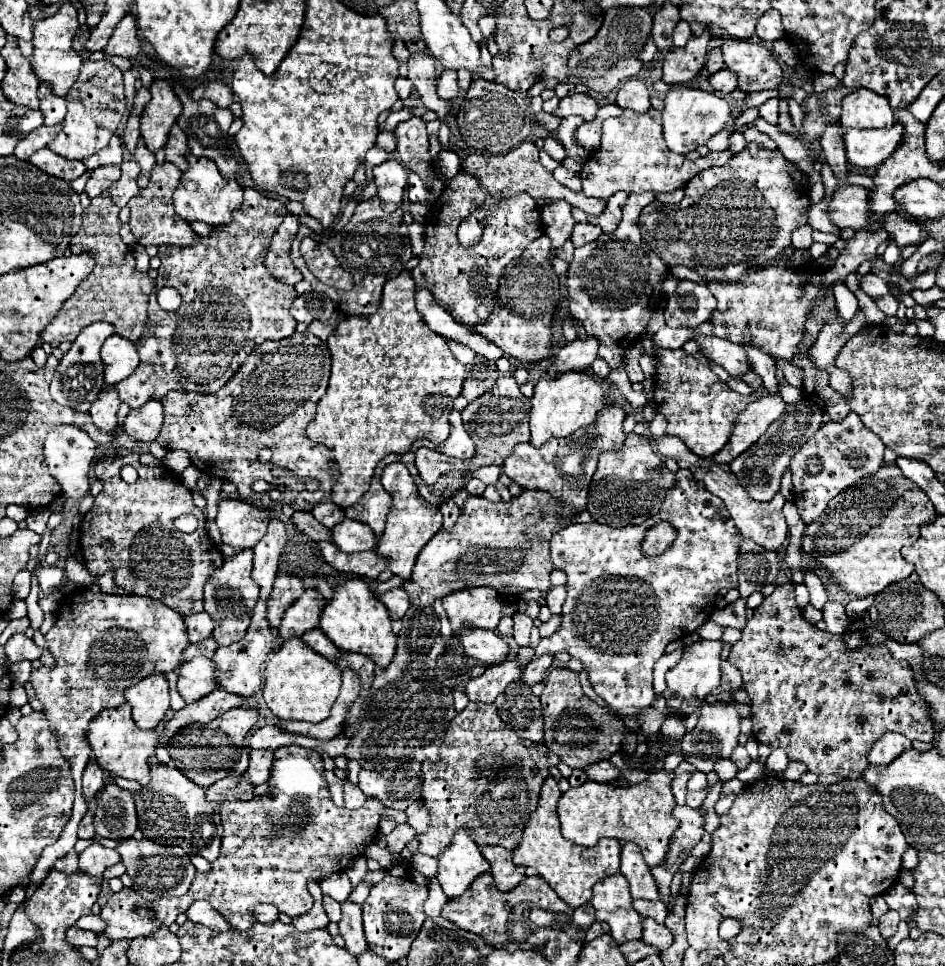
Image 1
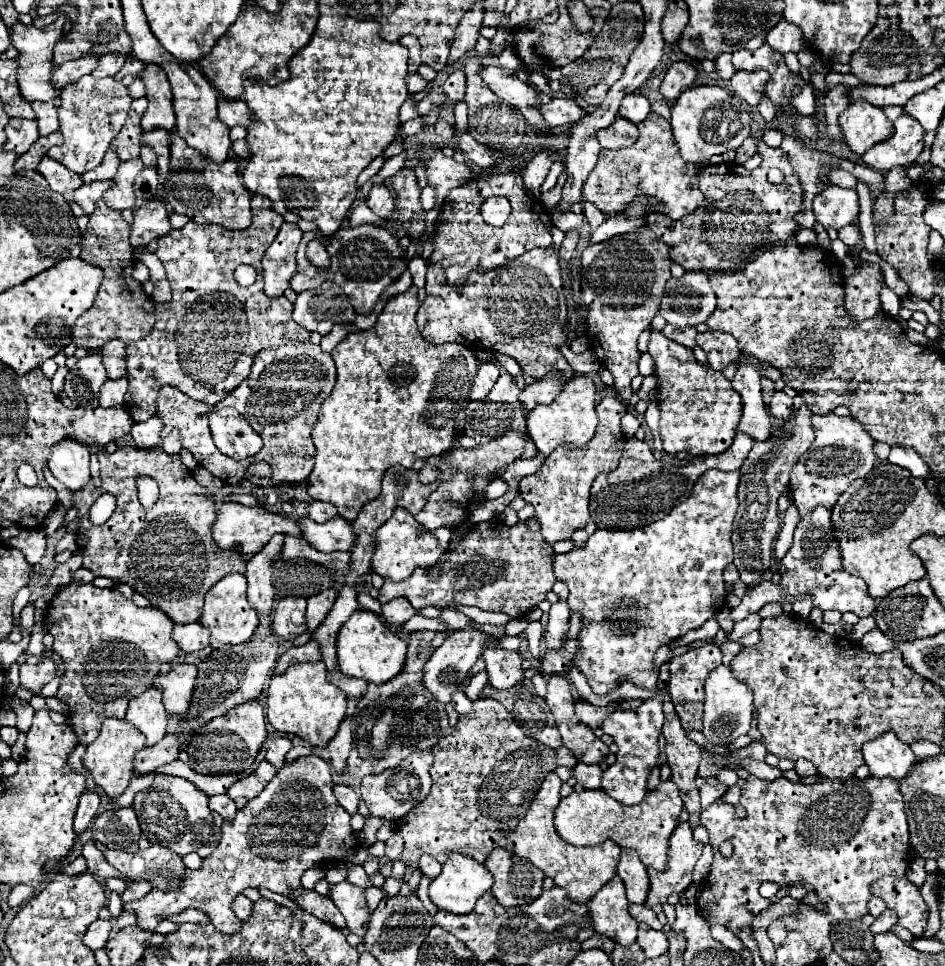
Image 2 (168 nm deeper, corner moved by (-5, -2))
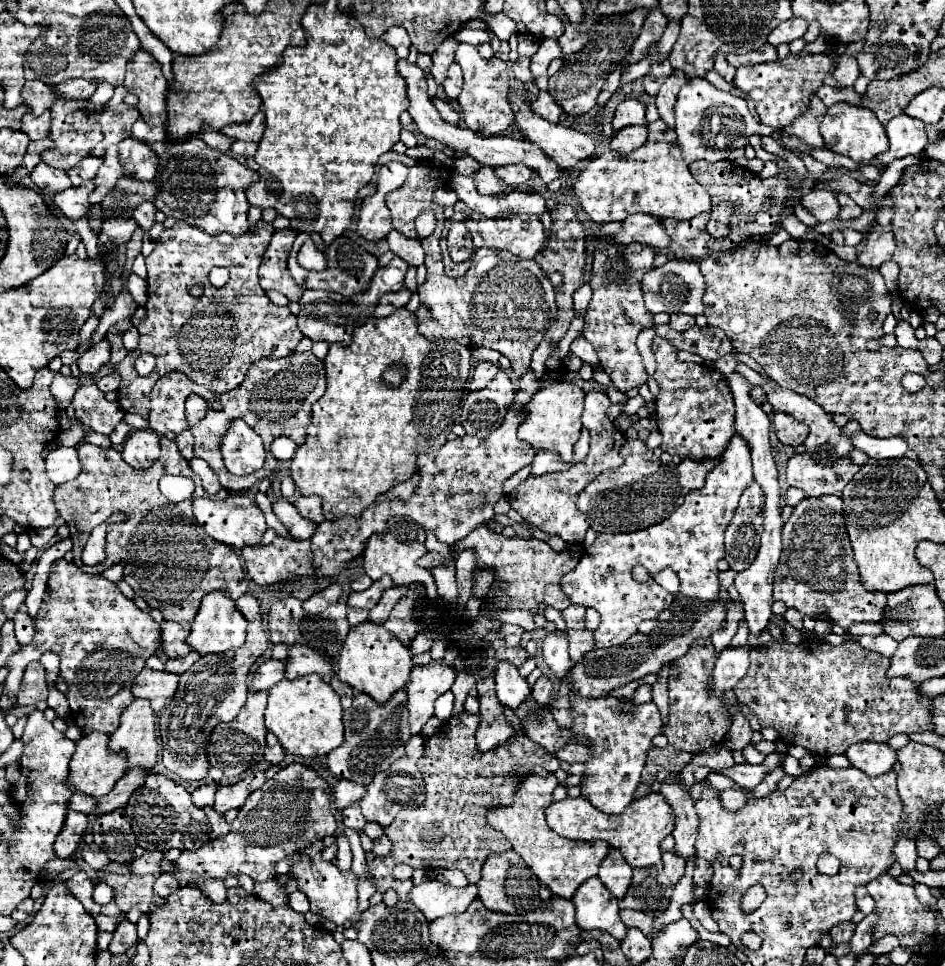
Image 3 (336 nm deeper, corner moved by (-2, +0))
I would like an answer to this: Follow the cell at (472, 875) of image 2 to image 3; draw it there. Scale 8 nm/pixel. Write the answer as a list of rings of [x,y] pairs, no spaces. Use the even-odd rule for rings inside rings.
[[[429,880],[413,886],[411,902],[425,914],[427,920],[435,920],[453,912],[465,912],[467,906],[477,898],[477,886],[455,888],[443,880]]]

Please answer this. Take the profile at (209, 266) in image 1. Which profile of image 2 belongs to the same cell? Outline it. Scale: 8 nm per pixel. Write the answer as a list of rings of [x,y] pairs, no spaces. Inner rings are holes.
[[[253,195],[251,199],[252,226],[242,232],[232,232],[222,226],[196,224],[188,222],[182,230],[172,230],[166,236],[158,238],[156,256],[162,260],[166,276],[172,286],[172,300],[168,304],[156,306],[156,324],[148,336],[138,342],[126,344],[126,364],[128,364],[129,385],[124,396],[124,408],[134,422],[144,422],[154,416],[154,402],[164,384],[178,384],[182,392],[188,392],[190,398],[202,400],[208,406],[220,402],[228,392],[232,392],[242,380],[248,378],[254,356],[260,350],[288,344],[288,342],[306,342],[310,332],[292,320],[292,302],[286,298],[268,298],[262,290],[262,266],[260,260],[266,248],[274,242],[280,224],[284,222],[280,214],[270,210],[272,201],[265,196]],[[240,264],[256,268],[258,280],[242,288],[234,280],[234,270]]]

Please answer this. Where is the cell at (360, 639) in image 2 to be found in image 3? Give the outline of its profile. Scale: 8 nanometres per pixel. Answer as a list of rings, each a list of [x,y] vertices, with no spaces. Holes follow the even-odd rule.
[[[365,620],[349,630],[339,652],[337,676],[341,682],[349,684],[351,688],[373,696],[377,702],[387,702],[393,692],[407,686],[411,668],[413,668],[413,660],[409,648],[405,648],[395,638],[395,634],[385,630],[381,624]]]

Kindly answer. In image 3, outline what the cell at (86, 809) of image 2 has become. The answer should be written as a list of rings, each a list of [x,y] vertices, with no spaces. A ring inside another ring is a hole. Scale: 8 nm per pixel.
[[[69,812],[63,830],[59,832],[55,840],[55,852],[59,858],[69,858],[79,848],[79,842],[83,840],[87,832],[87,814],[83,812]]]

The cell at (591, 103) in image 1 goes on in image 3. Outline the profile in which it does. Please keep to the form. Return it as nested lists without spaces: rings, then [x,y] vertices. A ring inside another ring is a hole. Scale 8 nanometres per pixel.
[[[539,92],[537,100],[531,106],[539,116],[543,116],[549,122],[559,122],[559,116],[563,114],[563,108],[551,98],[549,92]]]

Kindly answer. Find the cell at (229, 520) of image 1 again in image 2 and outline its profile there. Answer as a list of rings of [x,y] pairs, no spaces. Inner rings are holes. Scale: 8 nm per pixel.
[[[226,502],[216,510],[216,520],[212,524],[212,538],[216,542],[218,548],[224,550],[234,550],[240,554],[256,554],[260,552],[266,542],[274,536],[274,534],[290,534],[290,536],[298,536],[298,524],[294,524],[294,520],[290,518],[282,518],[278,514],[268,512],[266,508],[260,506],[242,506],[238,502]]]

